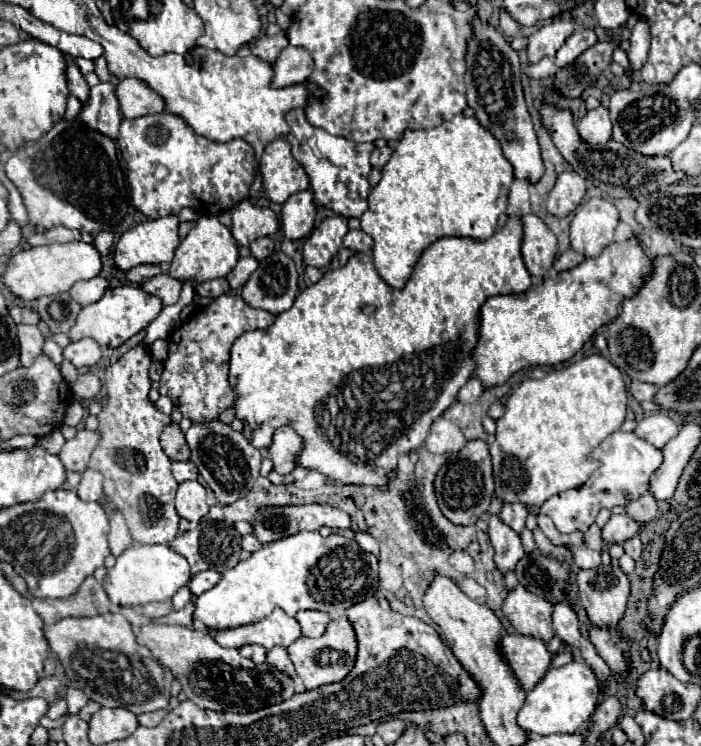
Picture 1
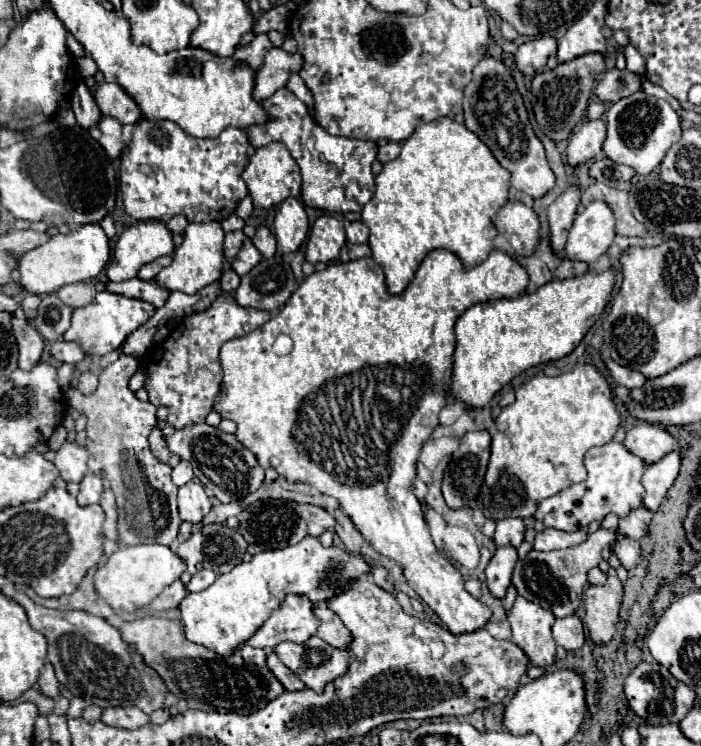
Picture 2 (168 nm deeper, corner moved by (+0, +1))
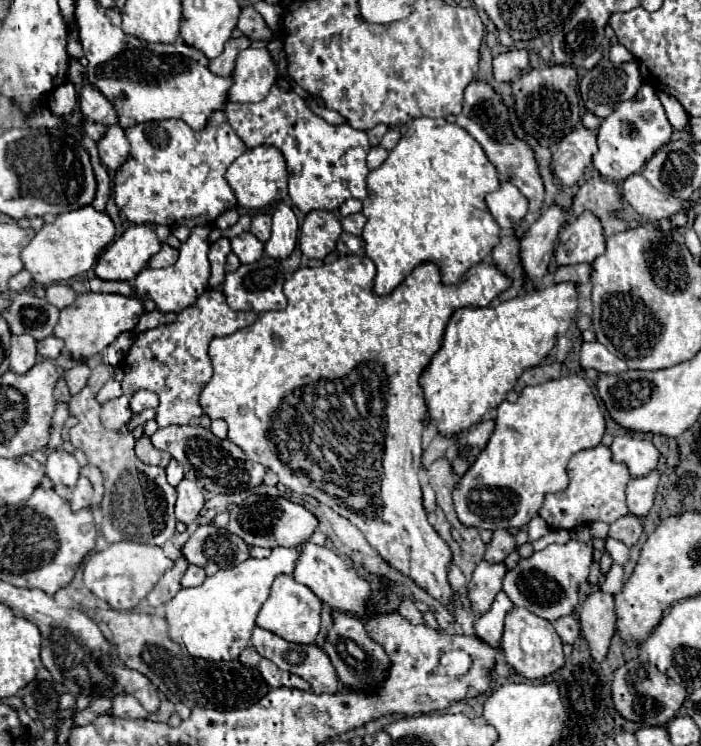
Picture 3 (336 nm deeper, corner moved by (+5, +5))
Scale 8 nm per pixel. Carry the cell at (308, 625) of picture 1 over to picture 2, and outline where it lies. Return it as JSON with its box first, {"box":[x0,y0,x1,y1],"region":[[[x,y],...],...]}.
{"box":[314,603,352,651],"region":[[[324,603],[316,605],[314,613],[320,619],[320,627],[318,627],[318,637],[324,639],[328,645],[336,647],[336,649],[344,649],[350,651],[350,643],[352,643],[352,633],[344,627],[342,619],[328,609]]]}

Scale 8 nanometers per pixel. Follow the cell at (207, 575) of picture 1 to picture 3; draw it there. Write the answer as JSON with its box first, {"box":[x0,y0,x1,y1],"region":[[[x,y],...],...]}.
{"box":[181,565,205,587],"region":[[[189,565],[189,569],[185,571],[185,575],[183,575],[183,579],[181,579],[181,585],[183,587],[197,587],[197,585],[201,585],[203,581],[205,581],[205,571],[203,571],[203,567],[195,567],[195,565]]]}

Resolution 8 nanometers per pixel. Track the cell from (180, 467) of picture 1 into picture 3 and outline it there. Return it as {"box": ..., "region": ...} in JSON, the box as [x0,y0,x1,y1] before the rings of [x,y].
{"box":[167,459,183,487],"region":[[[171,459],[171,463],[167,465],[167,481],[169,481],[169,485],[177,487],[181,479],[183,479],[183,467],[175,459]]]}

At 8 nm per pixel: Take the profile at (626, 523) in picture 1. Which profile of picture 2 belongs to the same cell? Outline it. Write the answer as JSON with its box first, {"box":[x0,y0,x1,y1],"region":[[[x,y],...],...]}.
{"box":[512,529,616,617],"region":[[[598,529],[598,531],[590,533],[588,539],[576,547],[548,551],[548,553],[536,553],[532,549],[524,561],[516,563],[512,585],[516,587],[518,595],[540,605],[542,609],[550,609],[554,613],[554,617],[568,617],[582,603],[582,591],[586,587],[586,575],[592,567],[596,567],[602,561],[600,551],[604,547],[612,547],[614,541],[616,541],[614,531]]]}

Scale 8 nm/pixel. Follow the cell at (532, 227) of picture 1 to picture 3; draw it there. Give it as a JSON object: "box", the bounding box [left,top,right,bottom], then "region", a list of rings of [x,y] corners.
{"box":[485,183,527,231],"region":[[[501,183],[499,191],[489,193],[485,201],[497,225],[505,231],[511,231],[527,215],[527,199],[511,183]]]}

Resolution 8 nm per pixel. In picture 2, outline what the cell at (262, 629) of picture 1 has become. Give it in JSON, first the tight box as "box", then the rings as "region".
{"box":[248,595,320,649],"region":[[[286,595],[280,607],[248,639],[248,645],[272,649],[282,641],[304,643],[316,635],[320,619],[314,615],[314,603],[306,595]]]}

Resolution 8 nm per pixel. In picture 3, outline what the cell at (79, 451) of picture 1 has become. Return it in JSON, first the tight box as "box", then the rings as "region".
{"box":[45,449,81,487],"region":[[[53,449],[47,455],[45,469],[47,469],[47,477],[55,485],[63,483],[63,485],[69,485],[69,487],[73,487],[77,483],[77,477],[79,477],[79,471],[81,471],[77,459],[63,449]]]}

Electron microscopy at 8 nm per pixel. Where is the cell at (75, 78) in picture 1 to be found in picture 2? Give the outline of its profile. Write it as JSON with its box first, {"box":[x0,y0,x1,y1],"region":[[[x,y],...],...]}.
{"box":[72,83,100,129],"region":[[[80,83],[74,91],[74,97],[72,97],[72,111],[76,113],[76,121],[80,127],[88,129],[92,127],[92,123],[100,123],[100,109],[94,101],[94,97],[90,95],[88,87],[84,83]]]}

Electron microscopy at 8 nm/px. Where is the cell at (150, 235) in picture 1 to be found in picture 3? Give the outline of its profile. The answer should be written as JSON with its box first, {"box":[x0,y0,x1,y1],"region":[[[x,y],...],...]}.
{"box":[95,225,161,281],"region":[[[133,225],[103,251],[95,275],[109,281],[133,281],[159,249],[161,241],[153,225]]]}

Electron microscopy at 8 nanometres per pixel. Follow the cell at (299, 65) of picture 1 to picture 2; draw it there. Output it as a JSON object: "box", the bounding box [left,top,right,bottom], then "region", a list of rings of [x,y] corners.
{"box":[254,49,304,101],"region":[[[272,49],[268,55],[264,55],[264,63],[260,71],[256,71],[254,79],[254,99],[264,101],[270,95],[274,95],[278,89],[286,87],[288,77],[294,71],[300,71],[304,65],[304,59],[294,53],[286,53],[284,49]]]}

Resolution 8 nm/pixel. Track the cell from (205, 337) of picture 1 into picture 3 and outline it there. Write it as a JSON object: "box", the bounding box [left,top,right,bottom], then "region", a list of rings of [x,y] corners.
{"box":[103,291,257,429],"region":[[[205,291],[193,305],[183,309],[177,319],[171,325],[161,325],[149,331],[143,331],[137,335],[131,351],[127,353],[123,361],[125,379],[121,381],[123,397],[107,401],[103,405],[103,425],[107,429],[121,429],[129,417],[129,399],[139,389],[149,389],[157,393],[159,407],[155,421],[159,427],[167,425],[199,425],[199,417],[203,415],[203,409],[199,405],[199,395],[209,383],[213,375],[213,365],[207,355],[209,343],[213,337],[231,335],[243,327],[249,327],[257,321],[255,311],[233,311],[227,305],[227,299],[223,291]]]}

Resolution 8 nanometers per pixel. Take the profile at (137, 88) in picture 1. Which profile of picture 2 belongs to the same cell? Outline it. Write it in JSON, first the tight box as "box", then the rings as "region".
{"box":[94,83,142,125],"region":[[[102,83],[94,91],[96,105],[100,107],[102,115],[112,115],[118,119],[122,125],[126,123],[136,123],[142,119],[138,105],[134,99],[116,83]]]}

